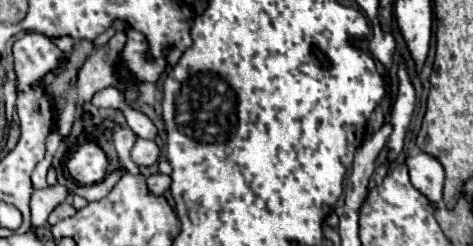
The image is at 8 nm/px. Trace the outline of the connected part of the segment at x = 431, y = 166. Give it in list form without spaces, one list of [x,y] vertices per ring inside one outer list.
[[[419,152],[417,156],[409,156],[405,160],[411,176],[411,184],[425,194],[431,202],[441,202],[441,192],[443,192],[443,180],[445,180],[445,170],[441,162],[425,152]]]

